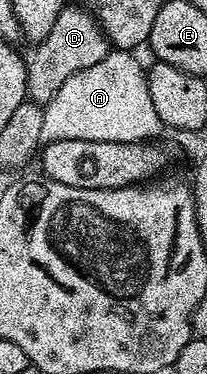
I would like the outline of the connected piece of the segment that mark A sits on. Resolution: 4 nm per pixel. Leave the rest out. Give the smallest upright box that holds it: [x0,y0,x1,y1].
[42,49,166,142]

